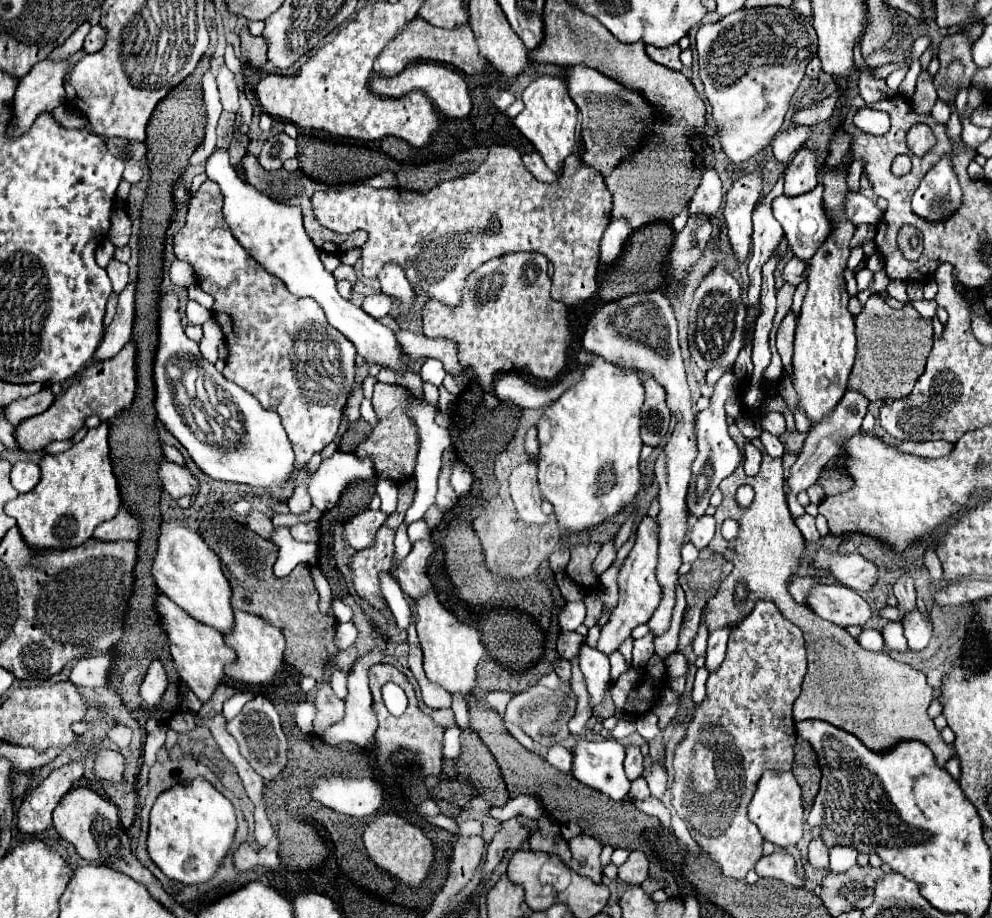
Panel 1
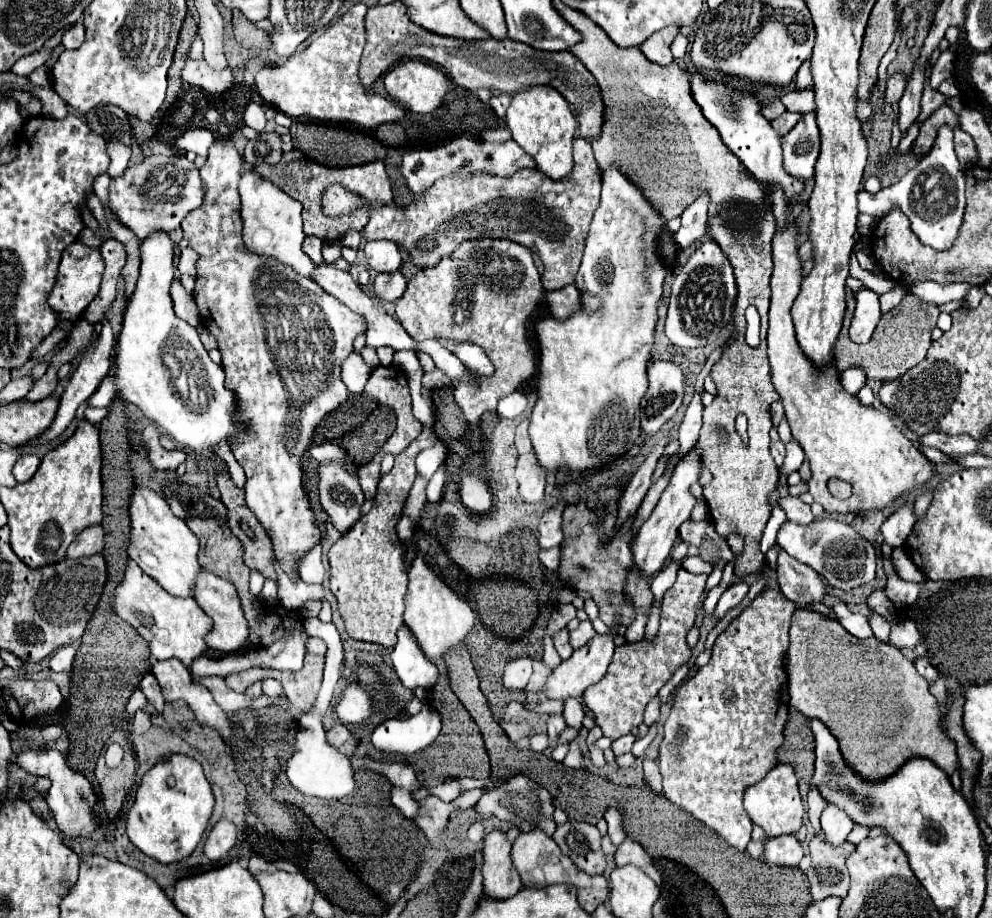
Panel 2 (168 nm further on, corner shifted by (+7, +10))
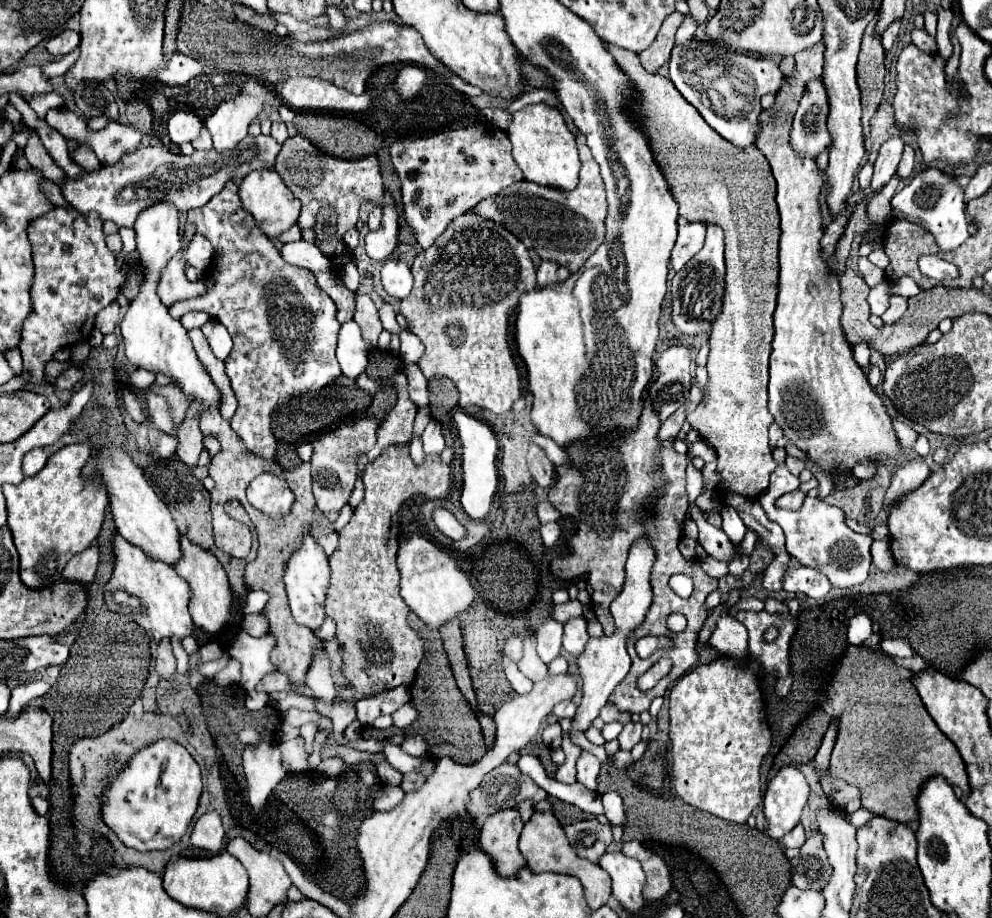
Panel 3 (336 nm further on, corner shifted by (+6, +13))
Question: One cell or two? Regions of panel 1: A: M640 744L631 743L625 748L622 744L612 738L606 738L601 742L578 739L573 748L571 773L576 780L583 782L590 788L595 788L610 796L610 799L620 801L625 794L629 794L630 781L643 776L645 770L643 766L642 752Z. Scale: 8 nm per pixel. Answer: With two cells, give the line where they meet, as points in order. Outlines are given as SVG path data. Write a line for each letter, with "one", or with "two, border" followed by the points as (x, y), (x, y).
A: two, border (625, 748), (622, 766), (623, 772), (629, 781)

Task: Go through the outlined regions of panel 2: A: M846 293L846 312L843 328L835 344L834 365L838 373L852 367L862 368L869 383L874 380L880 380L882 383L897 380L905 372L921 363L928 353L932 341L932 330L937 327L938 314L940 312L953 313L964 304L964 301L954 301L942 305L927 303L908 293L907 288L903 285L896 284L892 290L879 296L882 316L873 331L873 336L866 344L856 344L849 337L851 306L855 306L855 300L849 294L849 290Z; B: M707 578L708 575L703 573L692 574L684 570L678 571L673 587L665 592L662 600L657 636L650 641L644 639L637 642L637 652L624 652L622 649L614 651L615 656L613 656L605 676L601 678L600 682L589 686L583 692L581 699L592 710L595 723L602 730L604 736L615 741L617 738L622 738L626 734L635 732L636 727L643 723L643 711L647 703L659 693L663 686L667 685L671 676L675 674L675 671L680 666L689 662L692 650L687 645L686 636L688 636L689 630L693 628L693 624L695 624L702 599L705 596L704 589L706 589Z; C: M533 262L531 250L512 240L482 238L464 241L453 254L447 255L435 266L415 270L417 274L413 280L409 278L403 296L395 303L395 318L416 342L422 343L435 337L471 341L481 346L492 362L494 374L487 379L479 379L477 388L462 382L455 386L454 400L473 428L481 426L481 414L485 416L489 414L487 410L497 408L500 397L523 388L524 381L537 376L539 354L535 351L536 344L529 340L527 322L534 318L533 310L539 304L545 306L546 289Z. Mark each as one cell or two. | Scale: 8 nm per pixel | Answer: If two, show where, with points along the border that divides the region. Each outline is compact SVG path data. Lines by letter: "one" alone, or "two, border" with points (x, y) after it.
A: two, border (907, 292), (895, 307), (882, 313)
B: one
C: one

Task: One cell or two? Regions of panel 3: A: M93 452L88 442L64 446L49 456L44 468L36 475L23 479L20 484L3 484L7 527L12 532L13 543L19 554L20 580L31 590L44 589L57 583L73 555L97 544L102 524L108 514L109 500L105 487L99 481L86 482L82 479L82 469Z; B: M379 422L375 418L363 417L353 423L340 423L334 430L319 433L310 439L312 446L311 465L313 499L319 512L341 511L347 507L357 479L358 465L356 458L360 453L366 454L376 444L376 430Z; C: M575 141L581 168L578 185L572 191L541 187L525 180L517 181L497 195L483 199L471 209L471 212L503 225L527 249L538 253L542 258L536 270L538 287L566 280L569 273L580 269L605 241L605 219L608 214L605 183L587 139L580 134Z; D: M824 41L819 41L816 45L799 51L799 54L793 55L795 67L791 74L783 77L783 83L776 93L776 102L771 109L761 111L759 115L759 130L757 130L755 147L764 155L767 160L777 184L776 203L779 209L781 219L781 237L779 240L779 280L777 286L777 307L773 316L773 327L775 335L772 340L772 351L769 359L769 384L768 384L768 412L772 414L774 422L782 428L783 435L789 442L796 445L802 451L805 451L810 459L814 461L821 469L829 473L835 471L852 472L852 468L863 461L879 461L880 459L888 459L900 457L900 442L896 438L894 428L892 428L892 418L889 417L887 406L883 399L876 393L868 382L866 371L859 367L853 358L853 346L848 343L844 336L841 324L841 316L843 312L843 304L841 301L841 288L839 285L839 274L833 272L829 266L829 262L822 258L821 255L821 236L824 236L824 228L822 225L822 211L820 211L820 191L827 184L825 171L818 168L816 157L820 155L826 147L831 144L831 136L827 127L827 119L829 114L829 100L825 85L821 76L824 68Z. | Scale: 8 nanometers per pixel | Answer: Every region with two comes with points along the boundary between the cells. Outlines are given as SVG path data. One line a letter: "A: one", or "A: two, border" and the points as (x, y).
A: one
B: one
C: two, border (542, 259), (545, 258), (557, 262), (569, 272)
D: two, border (820, 78), (812, 78), (806, 84), (789, 132), (790, 145), (798, 153), (815, 158)

